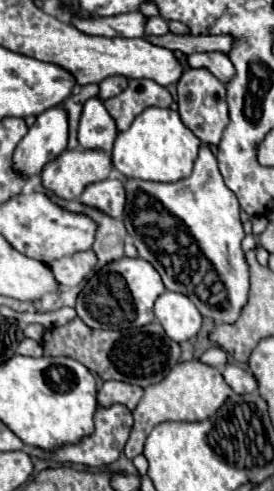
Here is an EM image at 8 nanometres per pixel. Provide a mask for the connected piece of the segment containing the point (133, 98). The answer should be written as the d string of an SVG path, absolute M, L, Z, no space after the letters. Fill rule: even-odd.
M129 81L121 95L103 101L105 109L115 119L117 131L129 129L131 121L147 107L169 107L171 103L171 93L155 81Z

